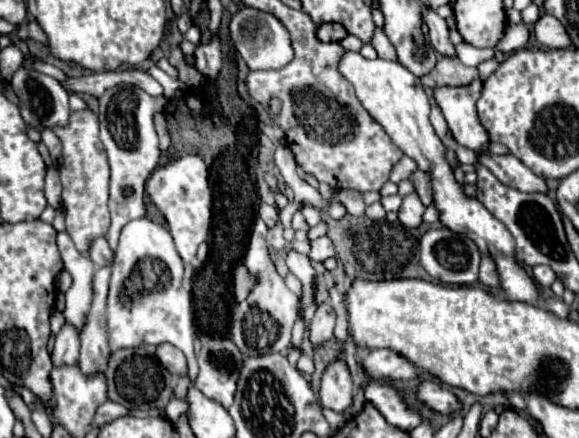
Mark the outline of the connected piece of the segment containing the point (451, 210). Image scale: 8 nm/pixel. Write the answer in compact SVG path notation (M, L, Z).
M354 51L344 53L340 61L340 71L354 85L360 103L374 117L374 121L378 121L384 127L384 131L394 141L394 145L398 145L404 151L404 155L412 157L420 171L430 175L432 205L440 213L440 223L454 233L464 233L466 237L470 237L478 245L480 255L490 257L494 261L500 287L506 299L540 305L538 285L518 263L514 237L510 235L506 225L502 225L476 197L468 197L464 193L464 187L454 179L452 167L446 159L446 147L428 121L430 101L428 95L424 93L420 79L396 61L386 61L386 59L370 61Z

